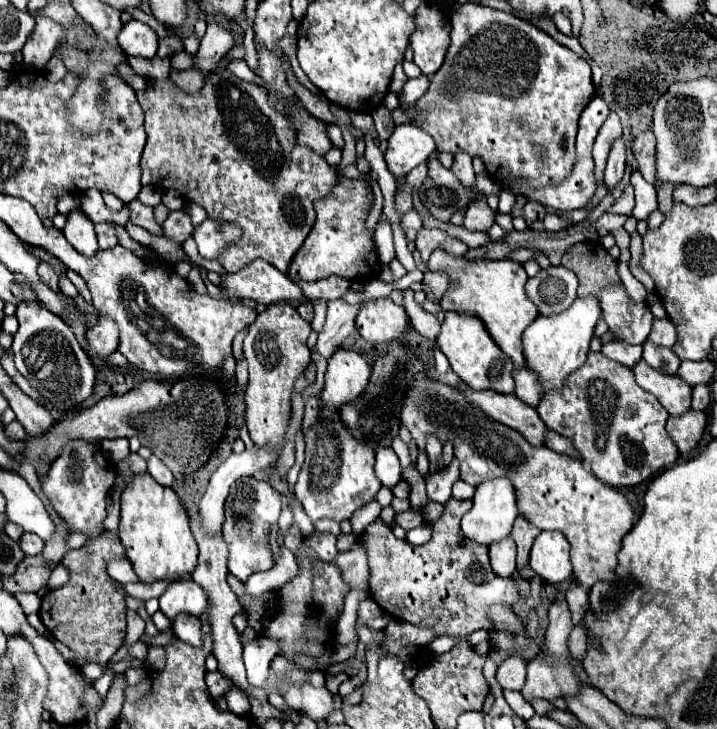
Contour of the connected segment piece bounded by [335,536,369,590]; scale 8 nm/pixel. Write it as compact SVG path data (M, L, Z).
M363 536L357 540L357 546L341 552L335 560L339 568L343 570L343 576L351 588L367 590L367 578L369 578L369 566L365 558L365 548L363 548Z

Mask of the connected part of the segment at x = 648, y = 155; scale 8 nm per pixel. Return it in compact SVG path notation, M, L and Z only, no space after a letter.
M651 130L641 132L633 142L633 152L637 158L637 170L643 174L643 178L649 184L657 182L657 170L655 170L655 136Z

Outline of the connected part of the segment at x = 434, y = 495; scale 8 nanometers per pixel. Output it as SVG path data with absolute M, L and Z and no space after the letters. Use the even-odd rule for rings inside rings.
M453 458L453 462L445 470L425 476L429 500L445 504L451 498L451 486L455 480L459 480L459 460L457 458Z

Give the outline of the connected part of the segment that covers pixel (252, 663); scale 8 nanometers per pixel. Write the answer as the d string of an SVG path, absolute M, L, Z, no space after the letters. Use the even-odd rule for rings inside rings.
M255 638L253 642L243 645L243 661L251 685L267 690L269 664L275 658L275 652L277 652L277 644L267 638Z

